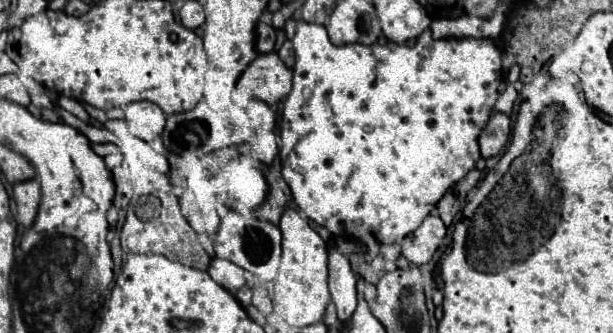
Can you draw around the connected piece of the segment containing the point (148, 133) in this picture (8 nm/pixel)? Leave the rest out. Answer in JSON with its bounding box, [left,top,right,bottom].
[124,101,166,141]

